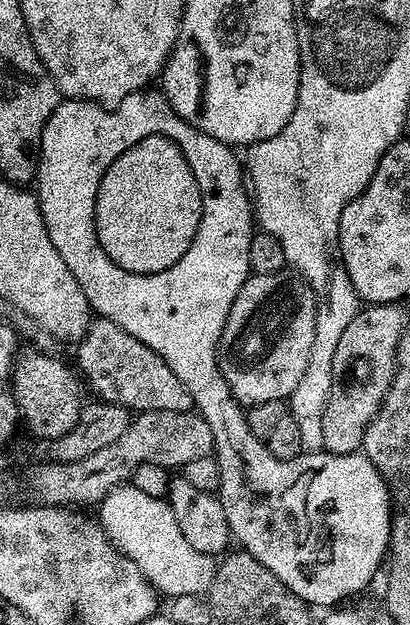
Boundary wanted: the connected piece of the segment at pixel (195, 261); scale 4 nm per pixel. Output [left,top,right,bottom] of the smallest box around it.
[35,91,393,607]

